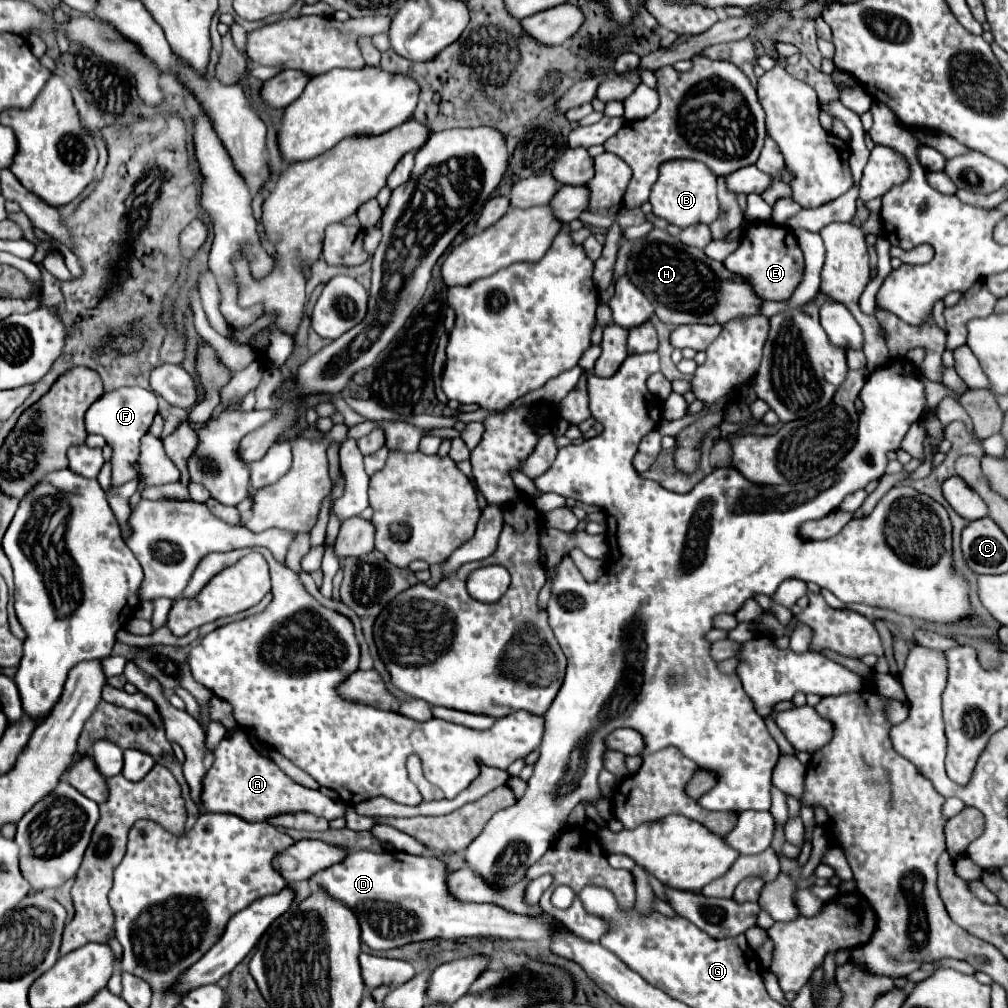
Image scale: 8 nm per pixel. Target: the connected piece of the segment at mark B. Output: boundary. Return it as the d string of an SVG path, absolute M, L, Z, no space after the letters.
M669 160L661 164L659 178L653 184L649 202L653 206L653 214L657 218L667 220L679 228L687 228L691 224L707 224L711 226L719 216L719 200L717 200L717 176L703 164L693 160Z

